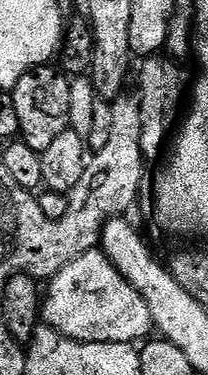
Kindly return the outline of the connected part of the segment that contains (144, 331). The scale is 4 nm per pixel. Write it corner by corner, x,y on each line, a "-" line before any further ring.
100,249
75,257
71,265
48,280
43,291
41,317
44,326
80,343
136,344
137,339
148,340
155,331
151,309
139,289
123,277
123,273

